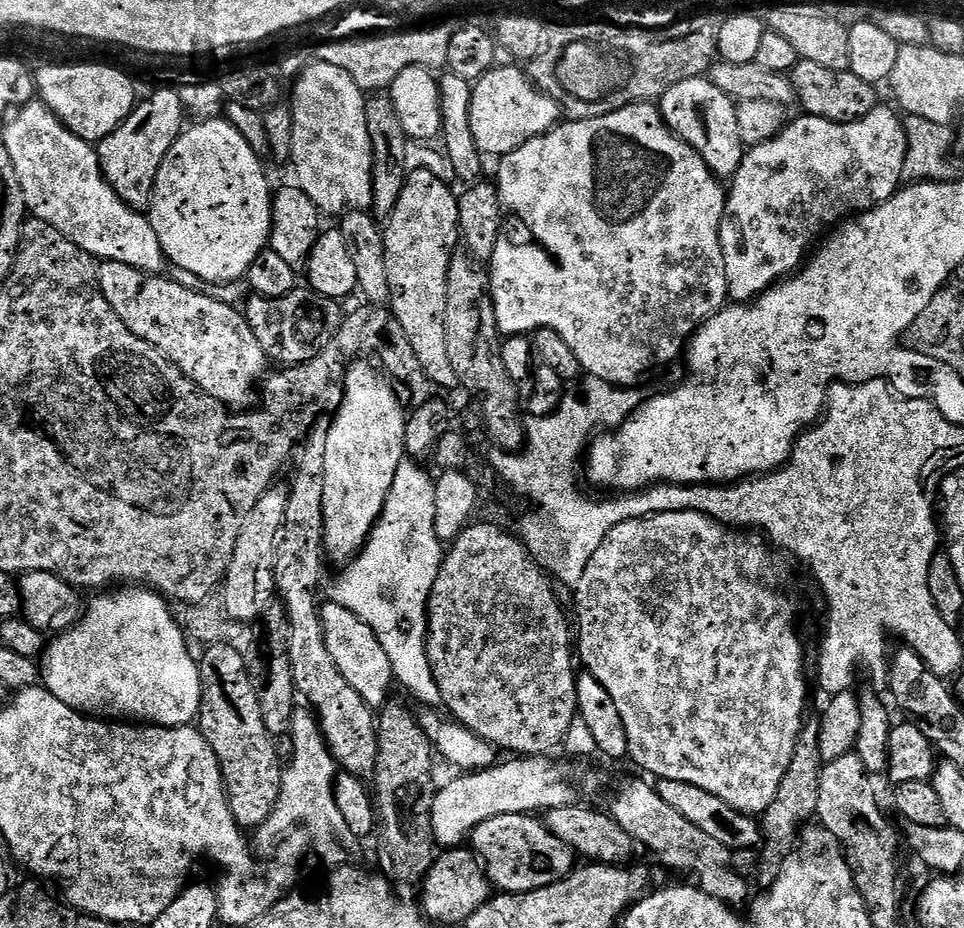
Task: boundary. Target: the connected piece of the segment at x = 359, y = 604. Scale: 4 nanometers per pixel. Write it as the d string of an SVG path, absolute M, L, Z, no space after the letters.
M405 458L398 466L380 519L363 548L343 565L344 573L333 582L330 600L358 614L374 630L390 658L395 683L428 704L424 706L436 706L441 698L428 661L428 599L446 548L434 530L436 481L416 464L415 459Z

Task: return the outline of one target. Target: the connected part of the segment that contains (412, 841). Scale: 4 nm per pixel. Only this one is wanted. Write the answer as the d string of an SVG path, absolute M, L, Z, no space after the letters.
M396 698L379 709L376 721L378 758L374 777L374 803L380 836L379 871L400 884L419 885L434 859L432 838L432 807L438 791L436 772L432 769L434 749L420 725L420 716L412 713Z

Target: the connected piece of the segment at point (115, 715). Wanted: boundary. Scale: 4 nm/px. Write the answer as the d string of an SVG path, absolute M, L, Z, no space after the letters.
M120 586L115 590L104 590L93 596L96 597L89 604L87 601L76 626L61 631L59 633L61 636L53 644L51 641L47 645L42 656L43 687L48 688L50 694L54 694L54 698L58 698L58 702L66 702L66 706L70 706L74 711L83 712L84 715L93 718L111 718L116 722L147 722L158 728L183 728L191 725L200 714L200 666L197 657L195 655L192 657L188 653L190 644L186 639L185 629L178 623L177 617L176 620L172 617L172 612L168 609L169 601L159 592L147 586Z

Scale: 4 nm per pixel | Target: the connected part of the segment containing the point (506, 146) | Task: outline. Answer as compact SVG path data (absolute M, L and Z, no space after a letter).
M493 66L472 84L470 131L485 157L499 158L518 150L530 138L538 138L556 127L561 119L561 105L540 91L516 66Z

